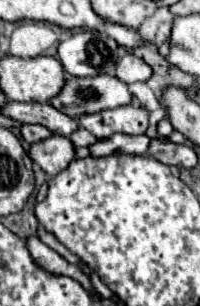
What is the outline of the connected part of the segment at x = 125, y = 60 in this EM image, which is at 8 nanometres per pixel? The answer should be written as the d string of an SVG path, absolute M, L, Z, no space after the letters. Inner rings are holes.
M126 54L118 60L116 64L116 76L126 82L126 84L132 84L132 82L142 82L142 80L148 80L152 74L150 66L140 60L138 56L134 54Z

